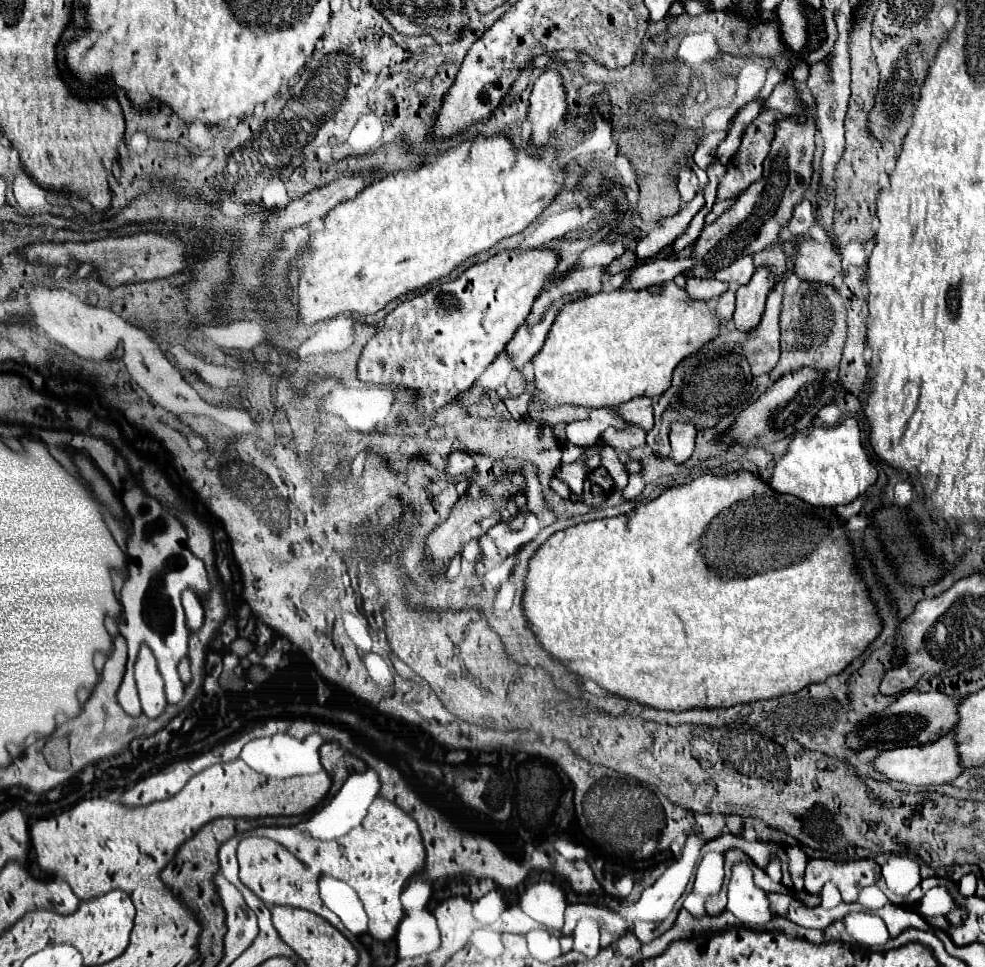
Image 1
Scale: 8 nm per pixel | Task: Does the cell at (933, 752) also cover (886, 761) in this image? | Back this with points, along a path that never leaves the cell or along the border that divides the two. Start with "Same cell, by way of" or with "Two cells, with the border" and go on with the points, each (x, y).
Same cell, by way of (924, 765)

